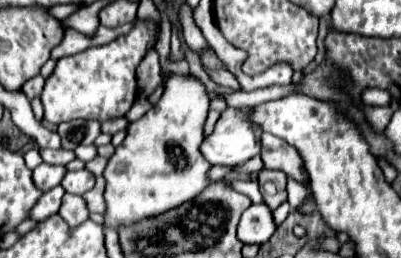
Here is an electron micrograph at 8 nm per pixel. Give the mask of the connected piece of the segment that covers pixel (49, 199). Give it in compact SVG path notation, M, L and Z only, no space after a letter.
M56 186L56 188L48 190L48 192L38 200L38 204L32 208L32 214L30 214L32 220L42 222L42 220L50 218L52 214L56 214L58 208L60 208L62 196L64 196L64 188L62 188L62 186Z

